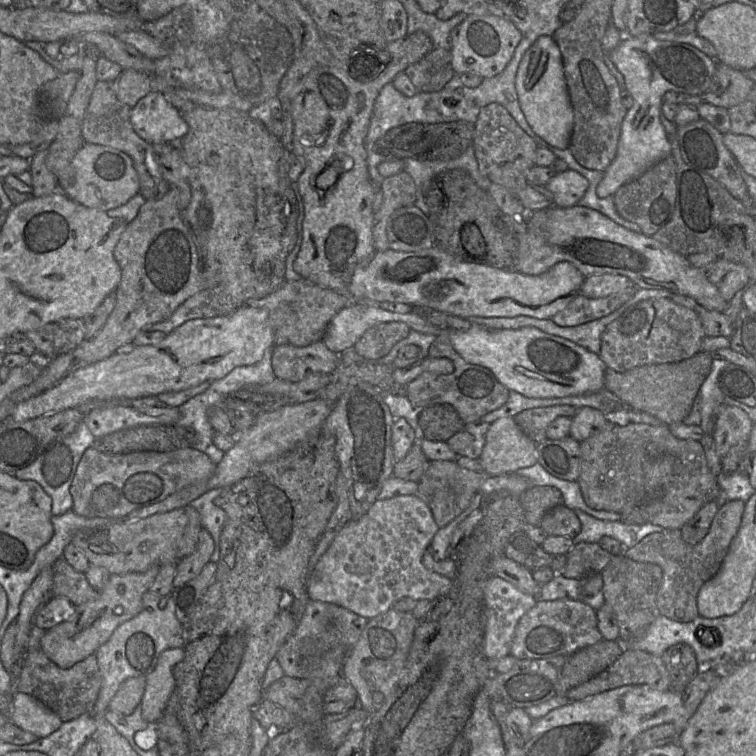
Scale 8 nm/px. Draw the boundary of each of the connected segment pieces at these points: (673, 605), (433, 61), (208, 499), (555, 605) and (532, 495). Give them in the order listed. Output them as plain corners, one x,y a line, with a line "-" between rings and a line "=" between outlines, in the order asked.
729,500
719,507
708,534
697,545
685,543
679,529
664,529
644,537
632,548
626,549
623,555
641,563
651,563
662,569
662,582
657,592
656,604
661,616
681,623
691,622
699,616
697,596
700,588
719,571
726,557
730,544
736,536
745,503
740,500
=
433,48
423,59
410,65
404,72
418,93
440,91
452,79
452,57
449,50
=
222,488
208,490
189,504
198,511
202,528
205,528
211,534
214,543
219,543
225,523
225,512
215,506
213,502
221,490
=
538,599
536,605
519,621
510,654
518,660
570,656
602,640
596,611
589,605
572,599
553,601
=
534,486
524,491
519,498
528,527
539,526
549,511
563,503
562,493
551,486

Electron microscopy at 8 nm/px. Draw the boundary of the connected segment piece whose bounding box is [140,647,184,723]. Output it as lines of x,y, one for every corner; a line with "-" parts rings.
183,647
162,652
154,670
146,676
145,692
140,703
142,716
147,722
157,723
166,712
175,691
173,669
184,657

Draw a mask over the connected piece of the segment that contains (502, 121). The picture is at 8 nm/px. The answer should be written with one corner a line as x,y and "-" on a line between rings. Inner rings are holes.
493,102
480,110
474,125
472,146
480,174
492,183
504,186
519,198
519,194
528,184
527,173
535,165
539,146
504,106

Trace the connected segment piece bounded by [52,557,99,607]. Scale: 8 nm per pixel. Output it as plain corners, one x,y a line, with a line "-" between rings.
64,558
53,563
52,571
54,597
64,597
76,607
98,596
99,591
89,584
85,574
73,569

